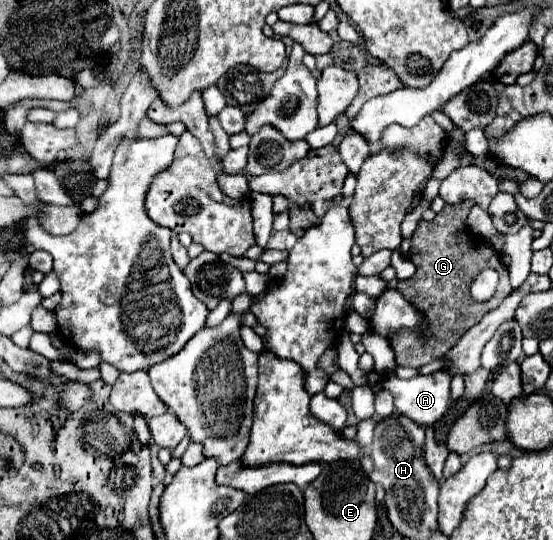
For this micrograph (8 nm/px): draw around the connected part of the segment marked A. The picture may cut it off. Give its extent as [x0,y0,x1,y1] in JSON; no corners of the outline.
[385,371,451,427]

